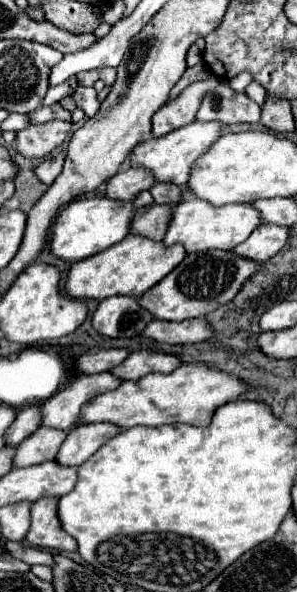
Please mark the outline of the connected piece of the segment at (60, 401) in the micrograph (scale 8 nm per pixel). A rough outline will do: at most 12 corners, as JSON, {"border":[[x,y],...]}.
{"border":[[109,371],[79,375],[41,405],[43,425],[73,429],[81,407],[117,389]]}

